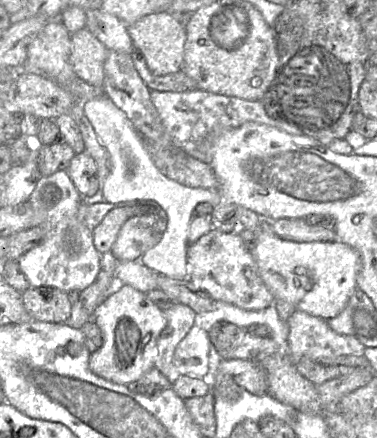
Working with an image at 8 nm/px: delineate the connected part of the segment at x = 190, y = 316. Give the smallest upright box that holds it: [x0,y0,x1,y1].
[155,302,196,377]

